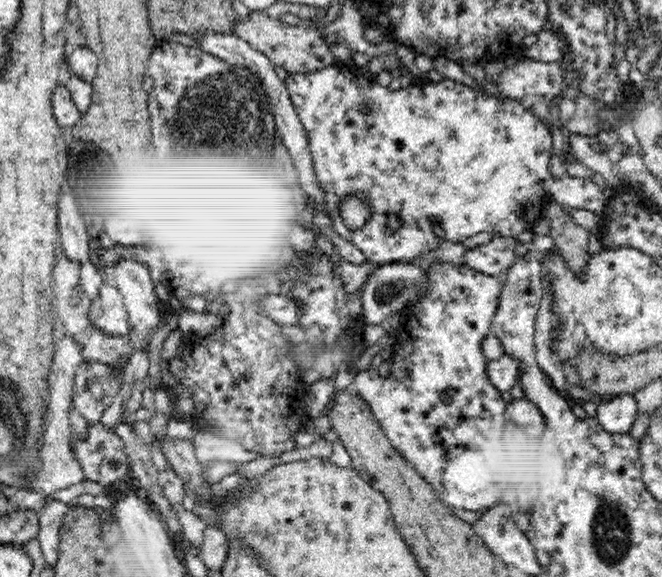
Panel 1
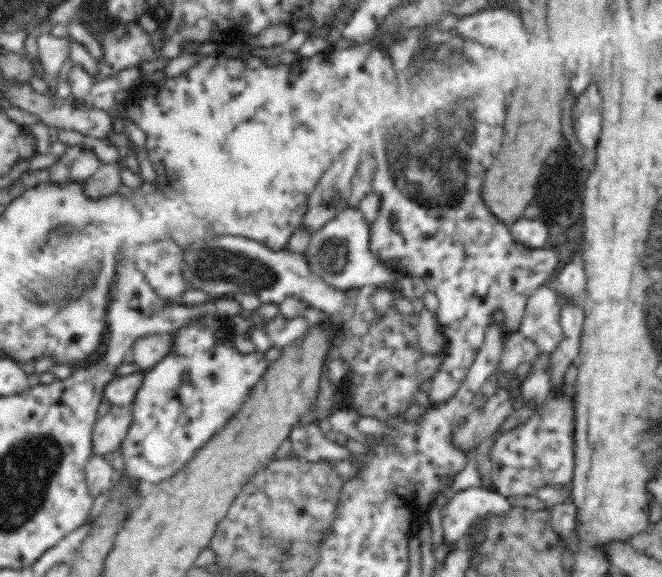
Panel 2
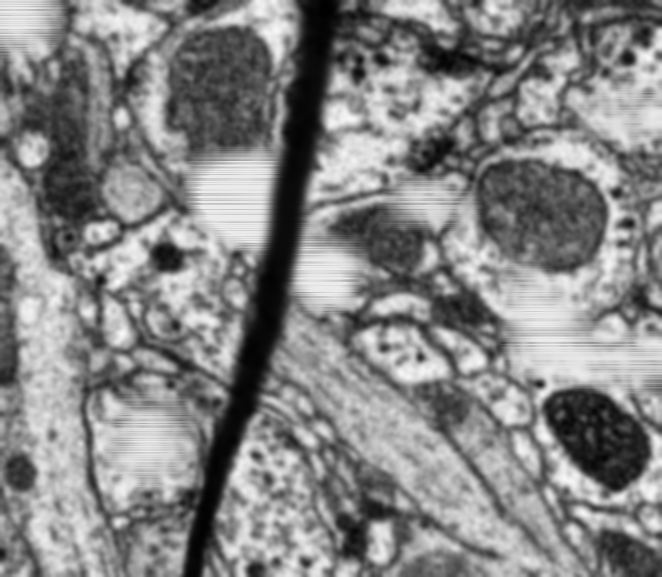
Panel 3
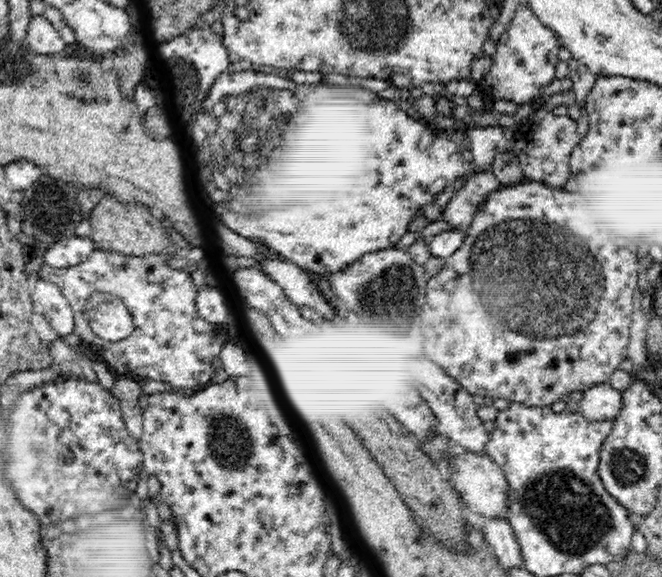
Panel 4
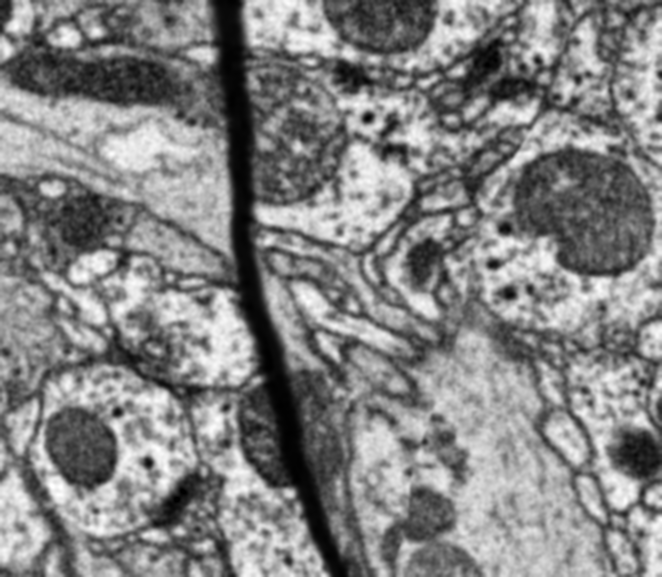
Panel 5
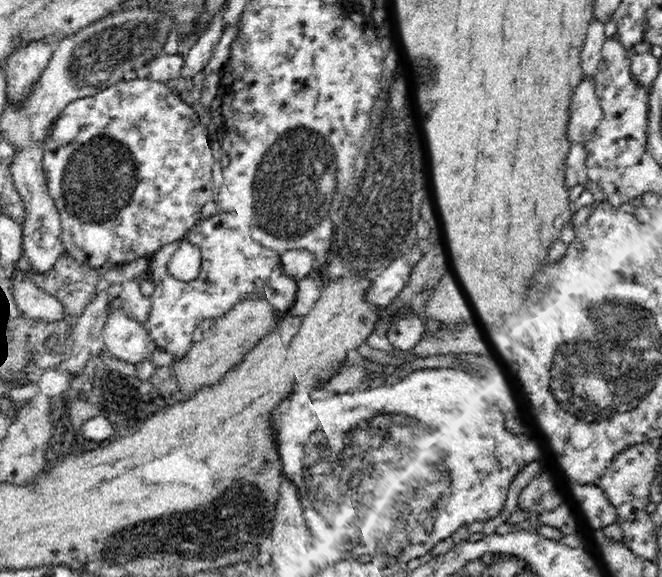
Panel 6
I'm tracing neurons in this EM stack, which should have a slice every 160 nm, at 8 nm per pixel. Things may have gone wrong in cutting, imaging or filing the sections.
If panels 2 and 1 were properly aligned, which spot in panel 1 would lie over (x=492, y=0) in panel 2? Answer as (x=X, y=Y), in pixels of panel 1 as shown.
(x=192, y=7)

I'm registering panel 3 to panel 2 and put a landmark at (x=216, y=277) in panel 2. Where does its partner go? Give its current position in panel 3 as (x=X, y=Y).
(x=375, y=240)

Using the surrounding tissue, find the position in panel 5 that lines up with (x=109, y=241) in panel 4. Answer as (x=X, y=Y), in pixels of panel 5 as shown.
(x=143, y=241)

